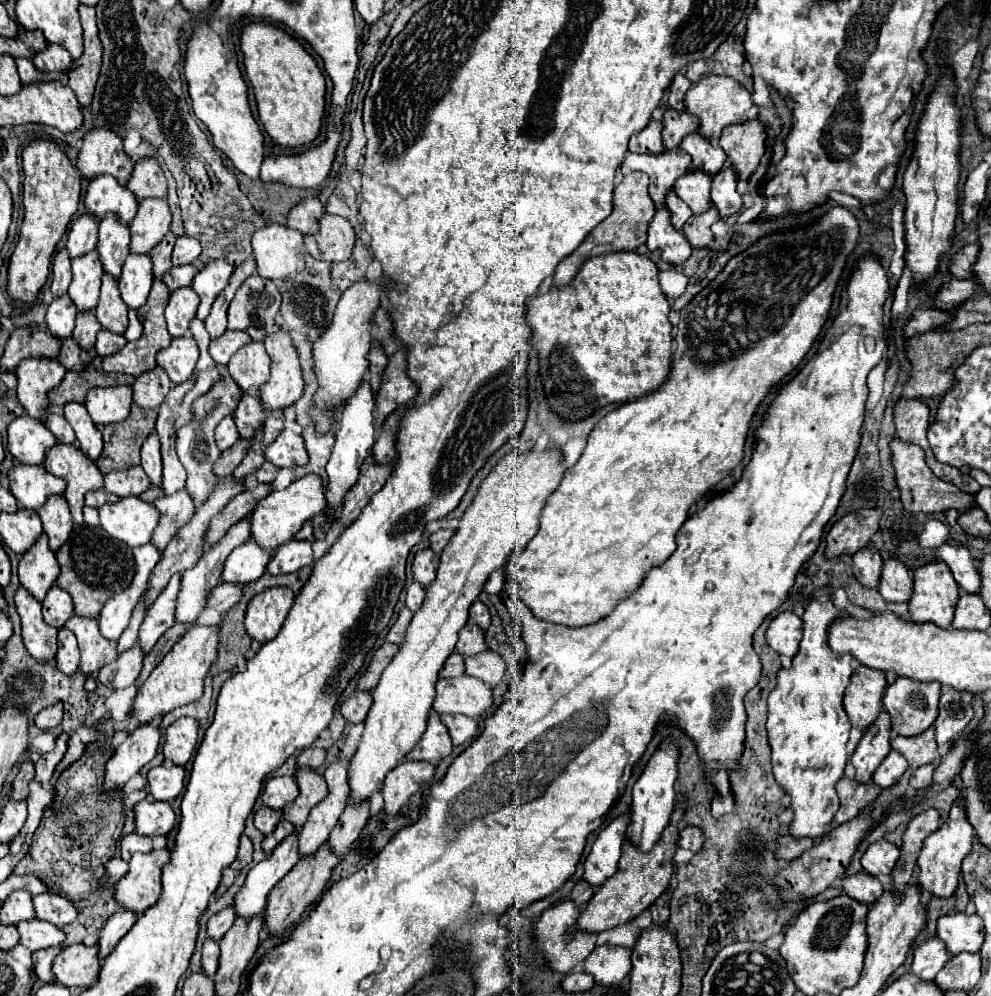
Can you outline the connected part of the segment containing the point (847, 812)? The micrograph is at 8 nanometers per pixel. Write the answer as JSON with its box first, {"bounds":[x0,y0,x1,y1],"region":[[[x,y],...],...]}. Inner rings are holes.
{"bounds":[835,776,877,824],"region":[[[843,776],[837,782],[837,794],[839,794],[839,810],[835,814],[835,822],[843,824],[849,822],[851,818],[855,818],[863,808],[867,808],[875,798],[877,798],[877,786],[873,782],[869,784],[857,784],[851,778]]]}

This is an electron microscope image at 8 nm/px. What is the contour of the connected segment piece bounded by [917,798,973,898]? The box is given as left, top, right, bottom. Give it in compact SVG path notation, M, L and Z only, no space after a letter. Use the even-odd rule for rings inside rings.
M959 798L949 814L949 820L941 824L939 830L935 830L935 834L925 838L923 850L917 858L917 866L919 866L919 884L923 890L947 898L955 892L957 888L957 880L959 880L959 872L961 872L961 862L963 858L971 852L973 846L973 826L967 822L967 814L965 814L965 806L963 800Z

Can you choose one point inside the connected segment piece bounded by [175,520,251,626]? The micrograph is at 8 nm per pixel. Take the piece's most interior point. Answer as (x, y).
(196, 585)

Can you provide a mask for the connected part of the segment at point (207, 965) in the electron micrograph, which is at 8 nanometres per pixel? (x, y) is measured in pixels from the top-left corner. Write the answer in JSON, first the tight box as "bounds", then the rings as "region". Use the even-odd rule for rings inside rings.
{"bounds":[201,940,219,976],"region":[[[205,940],[203,944],[203,956],[201,956],[201,966],[203,974],[213,976],[217,970],[217,960],[219,960],[219,944],[215,940]]]}

